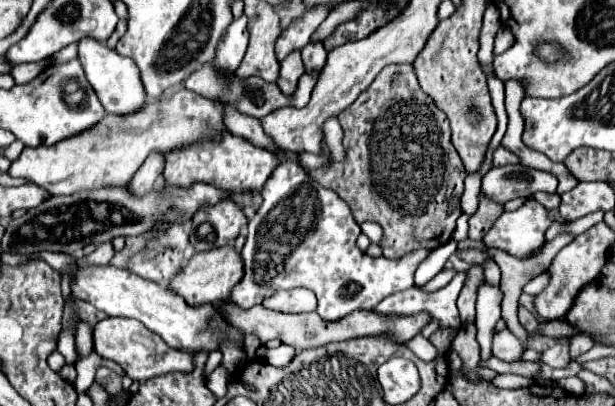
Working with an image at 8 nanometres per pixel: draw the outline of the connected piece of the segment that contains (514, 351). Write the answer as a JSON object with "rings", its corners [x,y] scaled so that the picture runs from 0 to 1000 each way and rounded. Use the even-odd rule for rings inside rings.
{"rings":[[[818,810],[811,820],[805,820],[802,830],[802,850],[798,850],[798,869],[805,879],[831,879],[834,894],[837,889],[847,889],[847,874],[854,865],[854,850],[828,815],[828,810]]]}

